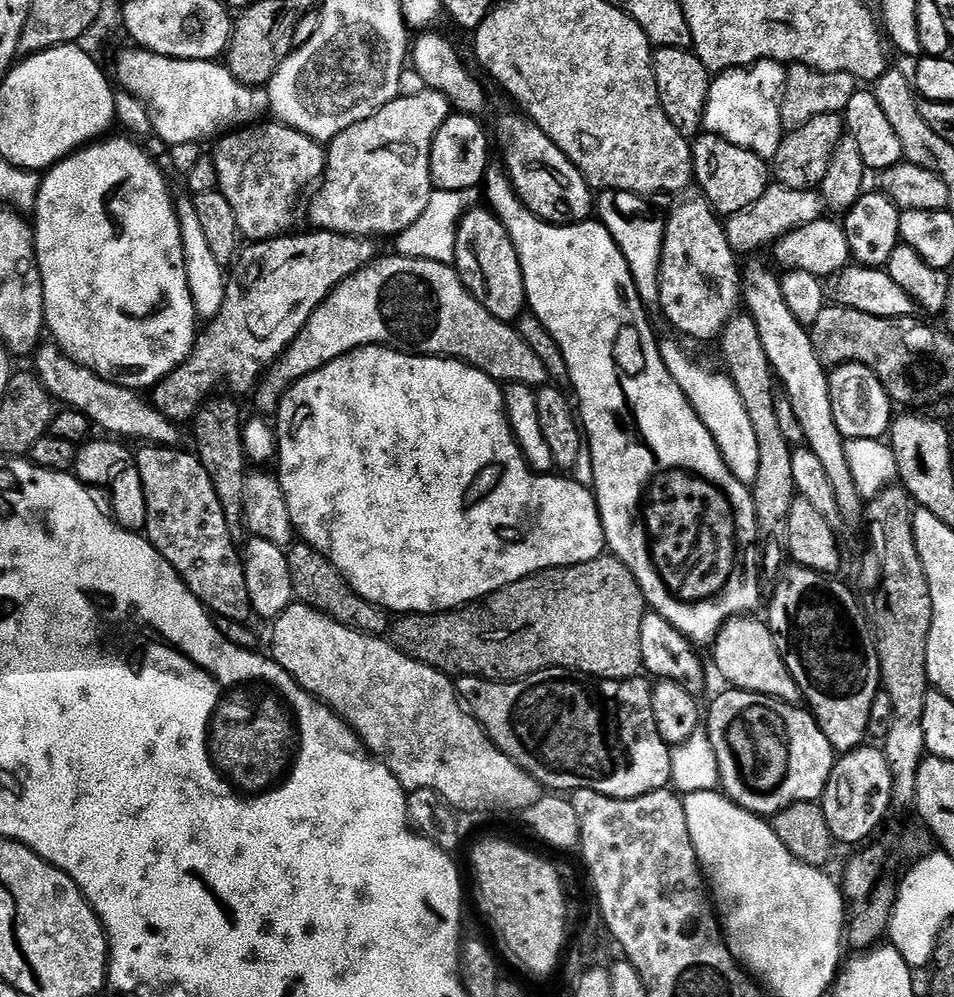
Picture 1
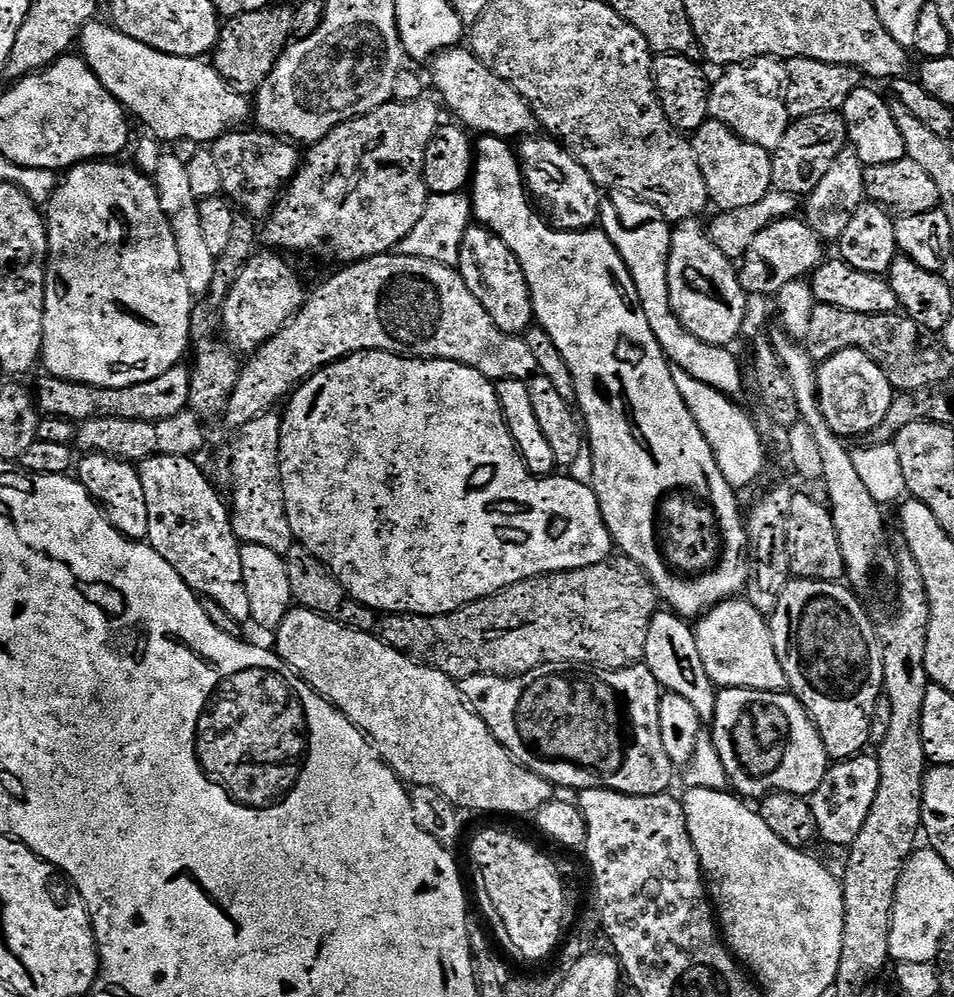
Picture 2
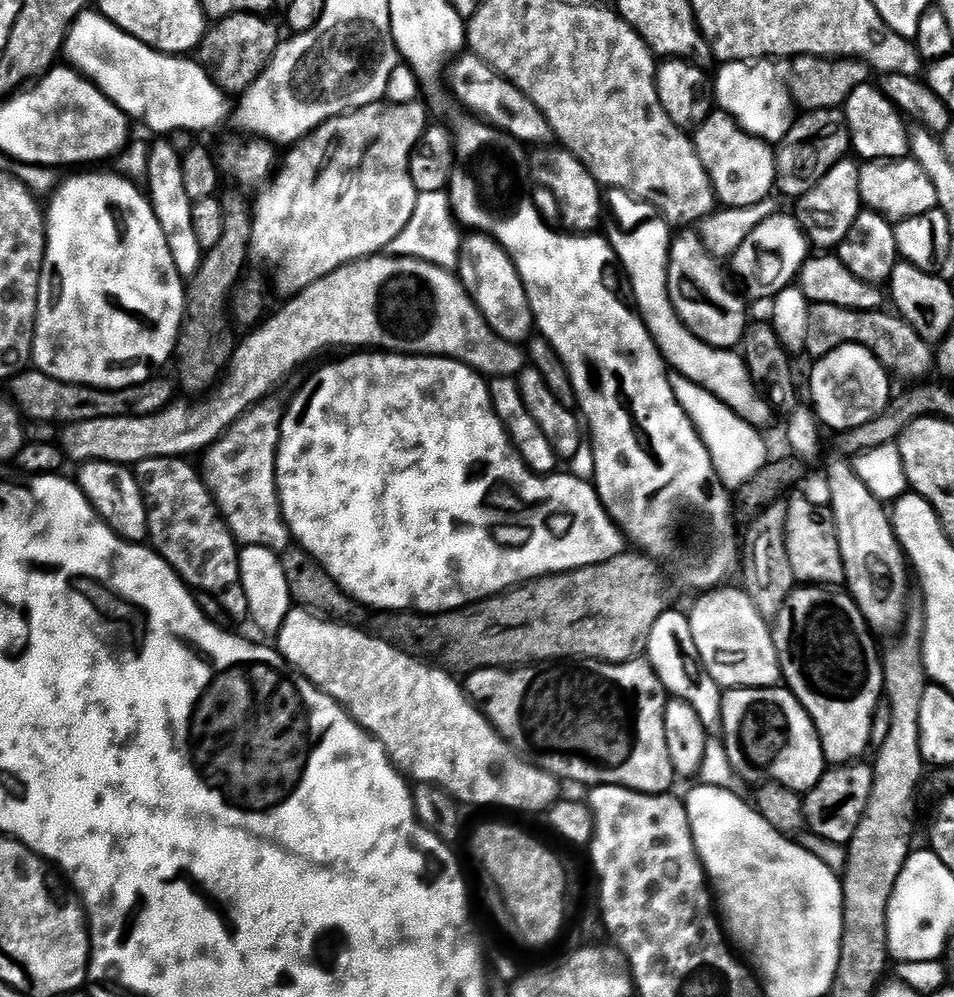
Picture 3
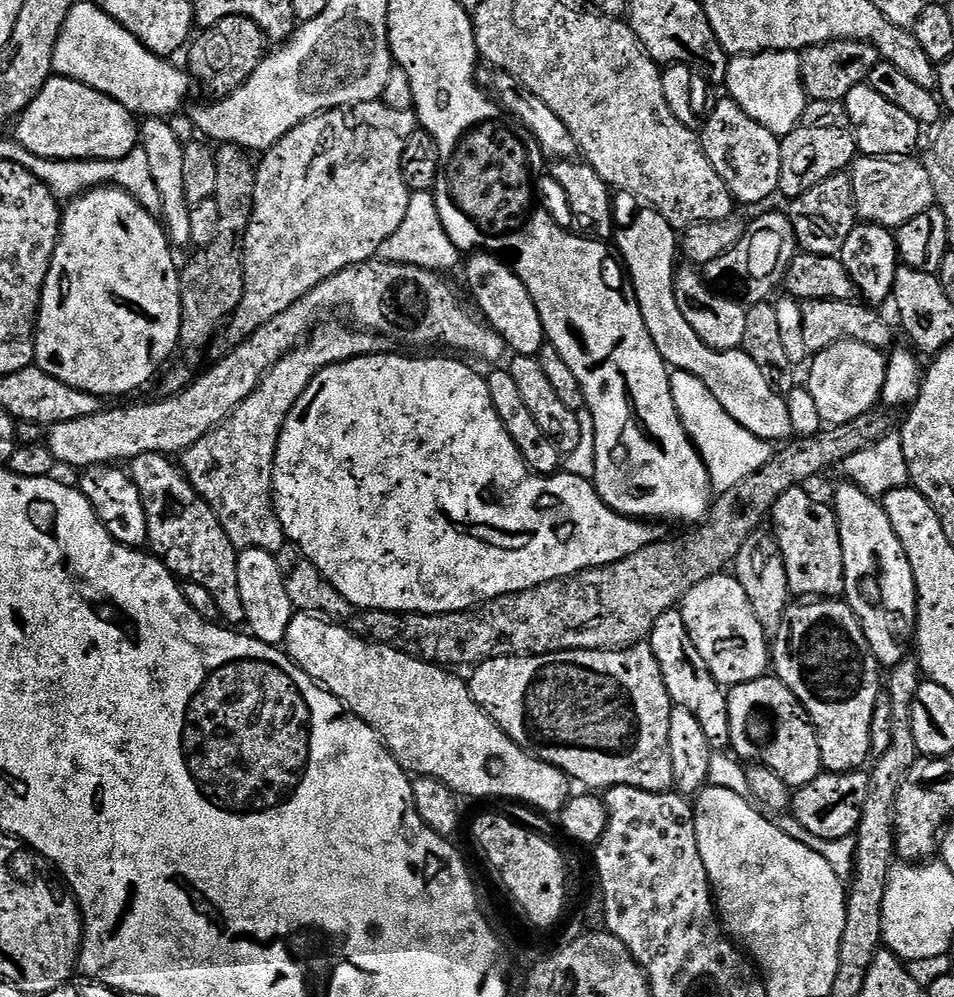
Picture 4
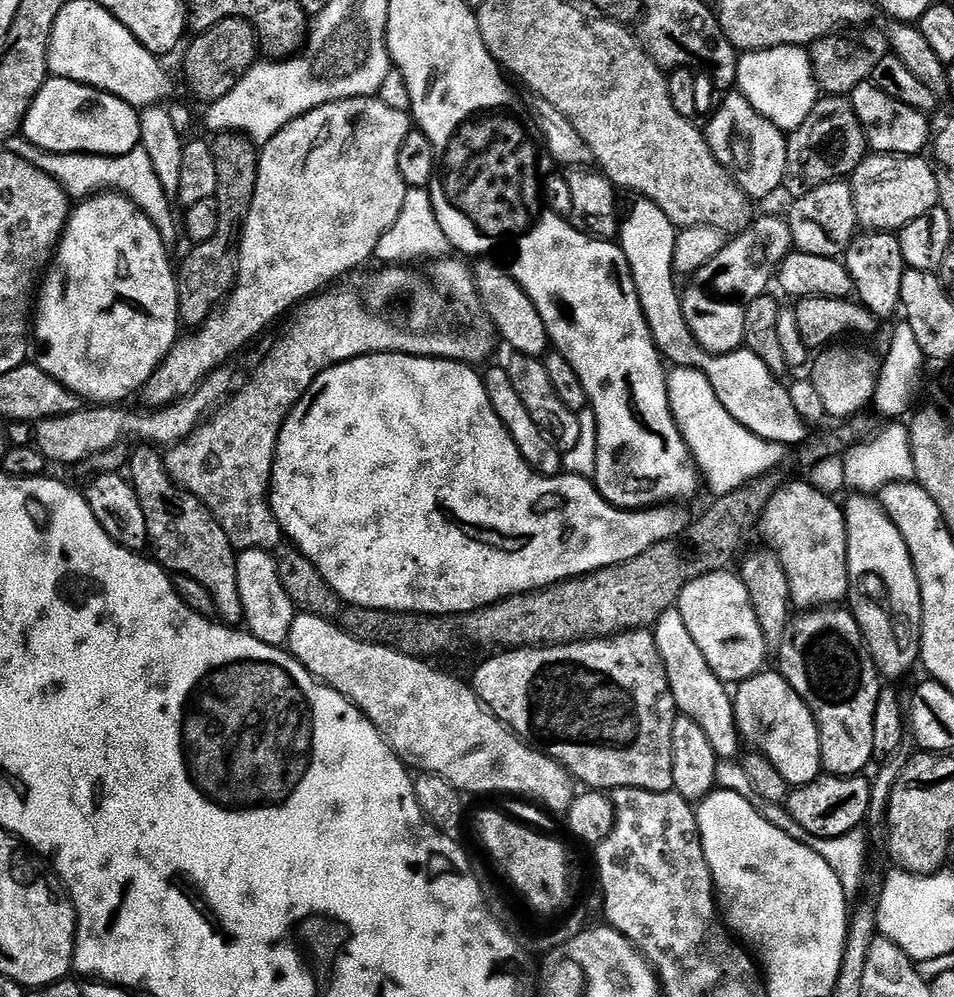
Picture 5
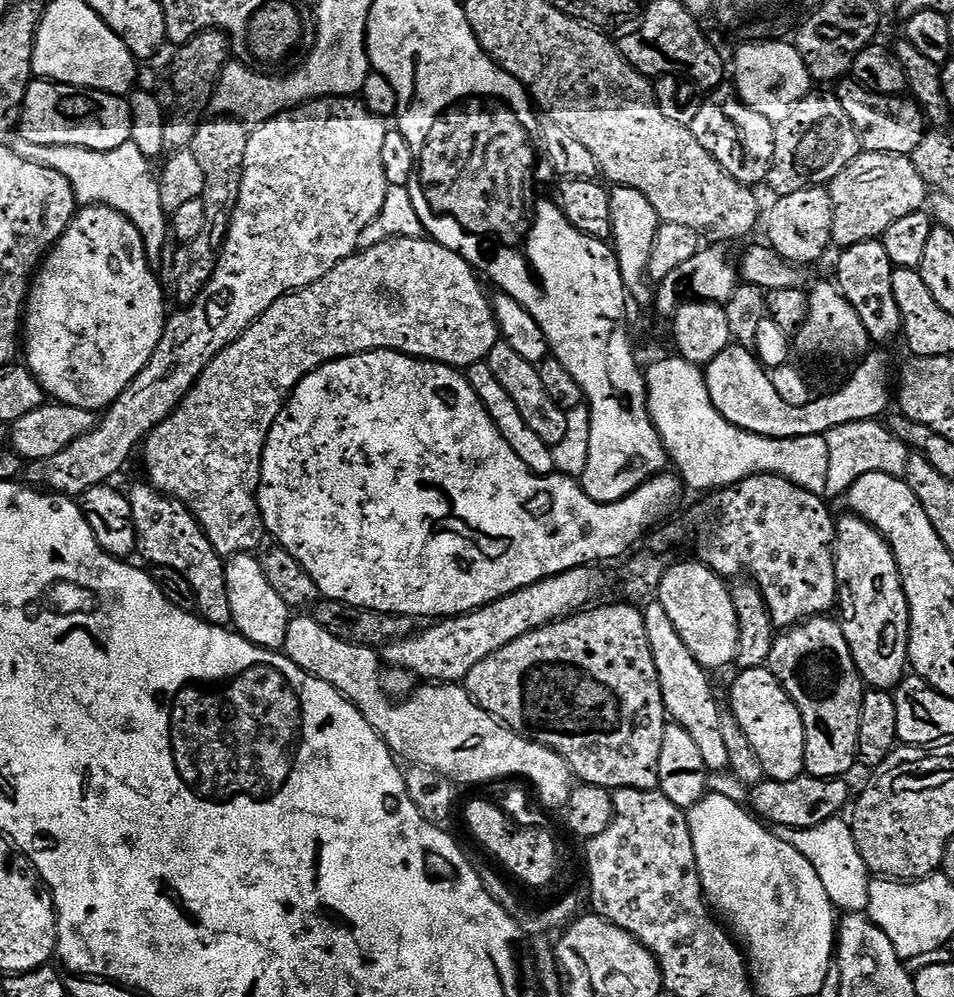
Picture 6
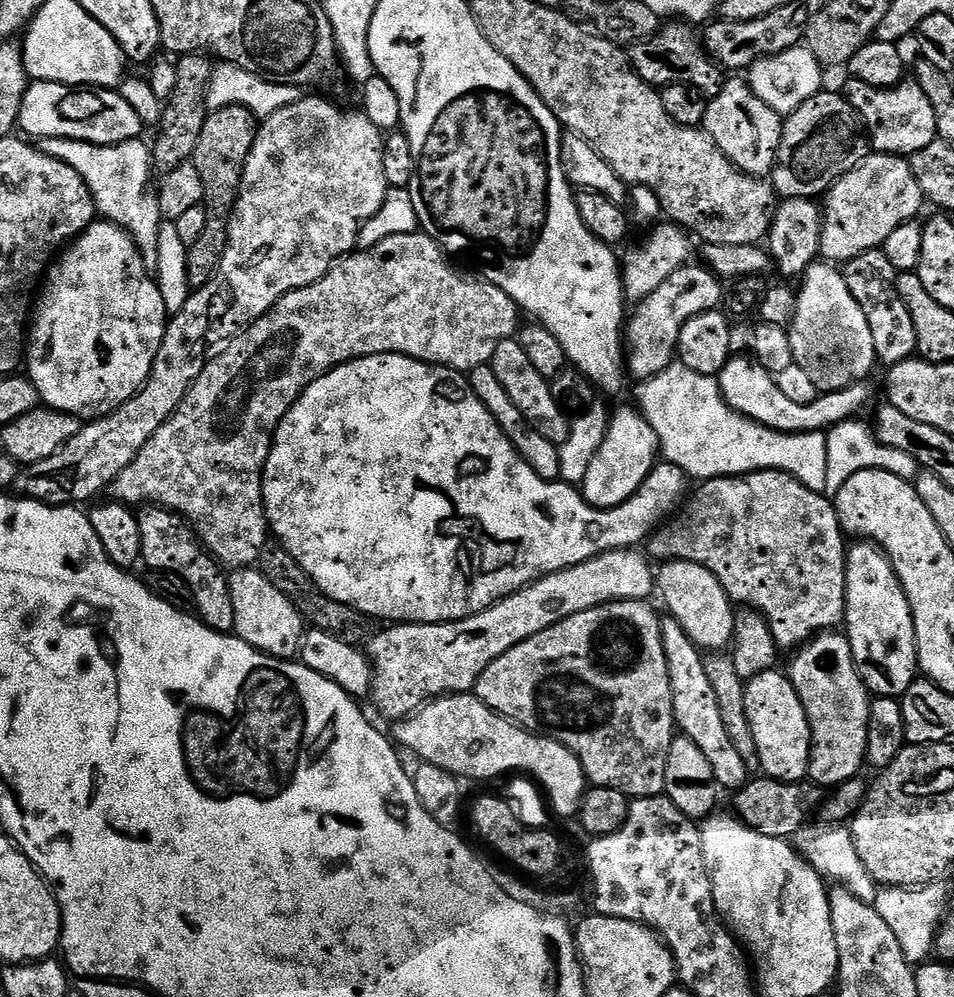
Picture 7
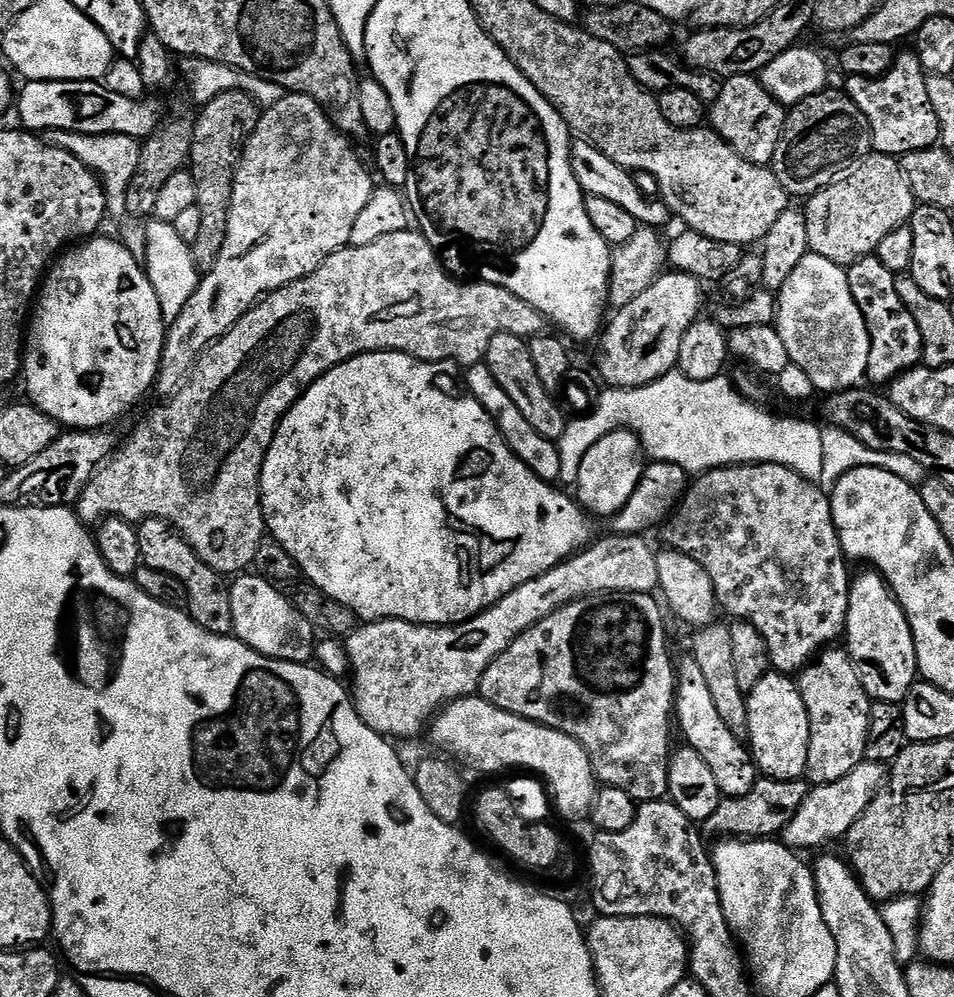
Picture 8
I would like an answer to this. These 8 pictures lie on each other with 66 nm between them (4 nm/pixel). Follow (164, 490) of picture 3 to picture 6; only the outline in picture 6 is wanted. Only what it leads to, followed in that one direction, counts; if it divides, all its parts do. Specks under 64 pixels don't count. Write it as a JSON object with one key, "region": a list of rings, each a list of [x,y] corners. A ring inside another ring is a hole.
{"region":[[[147,482],[136,484],[132,492],[127,493],[130,510],[134,518],[136,547],[139,555],[144,555],[152,564],[160,568],[169,568],[172,572],[184,576],[186,583],[196,595],[199,615],[216,628],[228,628],[232,624],[230,598],[226,590],[225,561],[214,550],[204,527],[196,521],[196,516],[188,511],[181,500],[166,496]]]}

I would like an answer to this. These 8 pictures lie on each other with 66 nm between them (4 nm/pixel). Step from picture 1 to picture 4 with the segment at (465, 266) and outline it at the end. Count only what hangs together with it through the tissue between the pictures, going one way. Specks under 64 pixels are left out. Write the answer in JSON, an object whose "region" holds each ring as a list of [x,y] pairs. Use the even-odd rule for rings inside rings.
{"region":[[[476,252],[469,258],[471,259],[468,262],[466,260],[464,264],[464,267],[466,266],[466,280],[477,304],[475,304],[475,307],[481,312],[485,323],[491,325],[495,332],[503,338],[505,347],[515,355],[536,356],[541,346],[545,345],[546,337],[544,327],[540,324],[540,315],[536,304],[530,298],[525,284],[517,278],[515,271],[509,265],[507,267],[500,262],[501,259],[493,253]]]}

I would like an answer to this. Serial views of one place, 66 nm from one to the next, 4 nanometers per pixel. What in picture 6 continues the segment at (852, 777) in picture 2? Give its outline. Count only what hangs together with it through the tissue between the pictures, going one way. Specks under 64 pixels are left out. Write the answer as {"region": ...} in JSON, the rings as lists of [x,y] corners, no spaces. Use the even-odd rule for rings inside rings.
{"region":[[[805,774],[790,782],[767,778],[762,782],[756,789],[751,789],[750,808],[761,821],[772,826],[782,825],[794,828],[818,826],[819,823],[824,823],[828,819],[839,817],[844,812],[843,808],[847,809],[850,804],[847,784],[849,781],[844,778],[823,780],[817,776]]]}

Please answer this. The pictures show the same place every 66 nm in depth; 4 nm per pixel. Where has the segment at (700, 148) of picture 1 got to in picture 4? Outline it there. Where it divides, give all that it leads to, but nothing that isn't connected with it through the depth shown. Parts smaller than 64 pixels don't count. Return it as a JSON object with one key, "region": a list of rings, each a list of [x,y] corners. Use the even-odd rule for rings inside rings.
{"region":[[[731,98],[723,99],[713,106],[712,113],[709,114],[708,121],[704,124],[704,129],[699,129],[700,145],[710,162],[710,166],[714,166],[714,170],[718,170],[718,178],[722,178],[722,182],[726,182],[732,199],[737,205],[760,204],[763,200],[770,199],[772,195],[777,195],[782,184],[780,179],[780,171],[782,170],[781,137],[766,130],[758,122],[754,122]]]}

